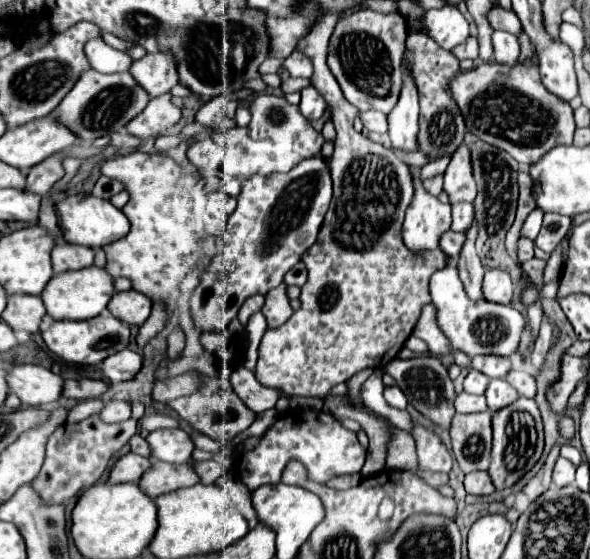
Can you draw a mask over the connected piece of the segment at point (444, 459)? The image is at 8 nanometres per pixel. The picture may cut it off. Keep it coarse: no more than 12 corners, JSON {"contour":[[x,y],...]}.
{"contour":[[413,422],[419,469],[450,472],[452,458],[434,432]]}

